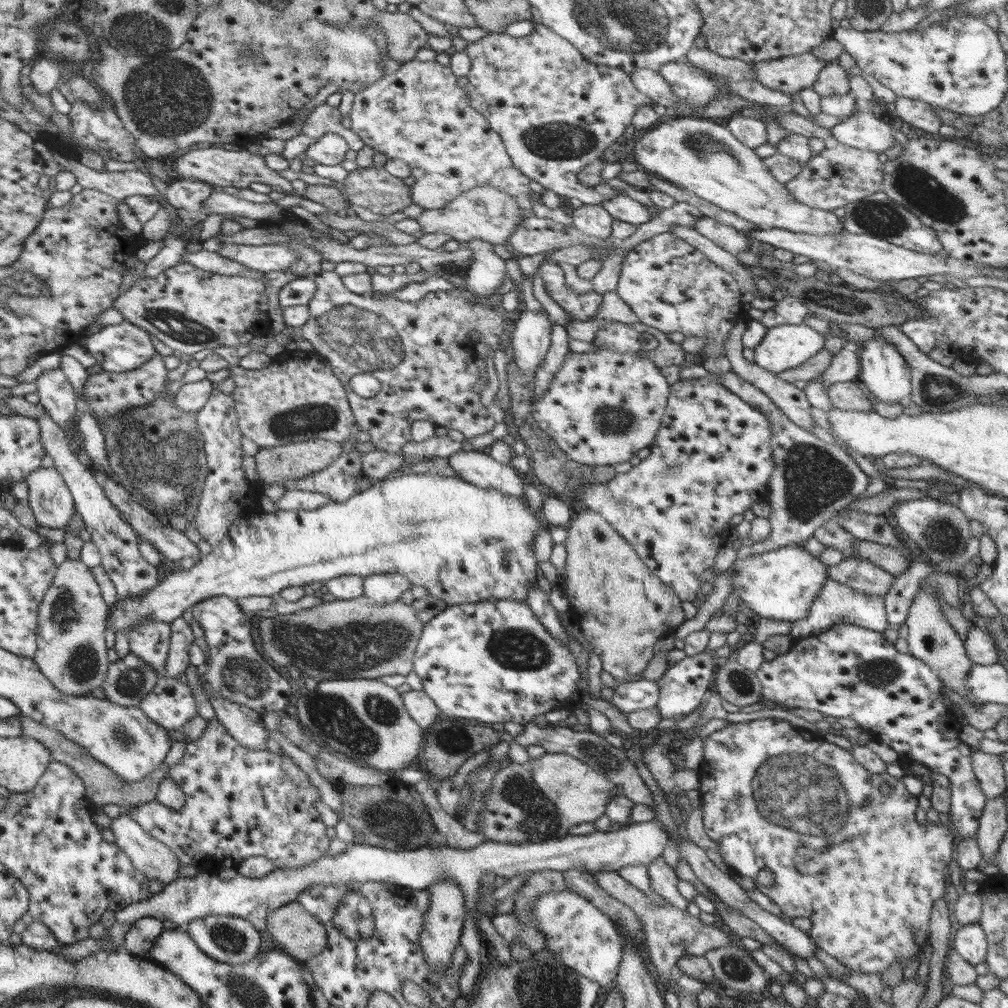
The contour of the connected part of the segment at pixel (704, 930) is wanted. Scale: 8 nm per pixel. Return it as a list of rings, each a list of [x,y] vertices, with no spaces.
[[[598,871],[591,872],[596,879],[598,885],[610,896],[616,898],[620,902],[630,907],[634,914],[642,921],[643,929],[646,933],[646,953],[648,959],[652,962],[652,969],[659,977],[661,986],[665,988],[665,983],[670,980],[670,972],[676,967],[678,959],[681,956],[702,956],[708,950],[715,948],[728,948],[728,946],[737,946],[742,949],[742,945],[731,934],[722,932],[712,924],[702,922],[699,917],[694,917],[687,911],[682,912],[672,904],[664,904],[664,906],[654,906],[650,902],[650,898],[642,890],[638,890],[635,886],[626,881],[618,872]]]

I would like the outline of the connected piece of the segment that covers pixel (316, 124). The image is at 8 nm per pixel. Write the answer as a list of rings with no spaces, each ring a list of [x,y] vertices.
[[[324,103],[314,107],[314,111],[300,126],[298,136],[320,138],[326,133],[341,135],[348,142],[350,152],[357,153],[365,145],[356,133],[347,130],[347,125],[343,123],[338,107]]]

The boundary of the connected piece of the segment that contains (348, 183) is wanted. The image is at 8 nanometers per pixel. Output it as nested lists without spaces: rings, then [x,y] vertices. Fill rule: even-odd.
[[[374,164],[366,168],[358,167],[344,180],[344,195],[351,205],[364,207],[377,215],[401,212],[402,209],[413,204],[409,188],[403,183],[402,176],[389,174],[384,167]]]

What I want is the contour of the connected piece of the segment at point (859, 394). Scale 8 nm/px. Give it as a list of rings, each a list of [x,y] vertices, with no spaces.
[[[858,380],[831,384],[825,387],[825,390],[830,404],[841,411],[870,412],[873,410],[874,400],[868,395]]]

